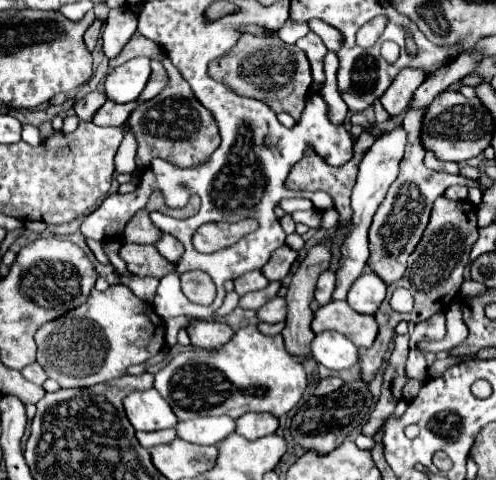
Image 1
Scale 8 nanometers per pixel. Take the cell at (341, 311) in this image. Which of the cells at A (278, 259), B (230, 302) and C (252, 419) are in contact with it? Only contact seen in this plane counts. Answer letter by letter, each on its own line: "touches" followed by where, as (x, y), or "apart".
A: apart
B: apart
C: apart

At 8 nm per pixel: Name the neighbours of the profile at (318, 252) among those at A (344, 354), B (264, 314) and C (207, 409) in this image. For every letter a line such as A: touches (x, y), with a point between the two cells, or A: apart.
A: touches (310, 343)
B: touches (286, 308)
C: touches (287, 348)

